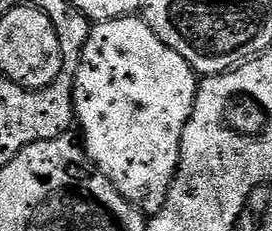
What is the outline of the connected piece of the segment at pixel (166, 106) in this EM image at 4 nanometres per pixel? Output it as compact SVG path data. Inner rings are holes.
M143 16L119 17L93 24L90 35L86 39L86 47L82 51L82 59L72 92L72 102L76 112L75 124L78 129L80 125L81 135L79 134L79 136L82 138L84 152L87 153L88 158L100 168L102 175L106 175L106 179L110 179L110 183L114 183L114 187L118 187L120 194L137 206L140 212L145 215L157 213L166 203L166 195L170 191L172 180L176 177L176 168L180 162L182 131L186 131L186 123L190 119L190 111L194 107L197 84L196 70L190 67L190 63L186 63L186 59L182 59L182 55L178 55L178 51L174 51L174 47L166 47L166 43L162 43L162 39L158 39L158 35L154 35L154 31L146 24Z

